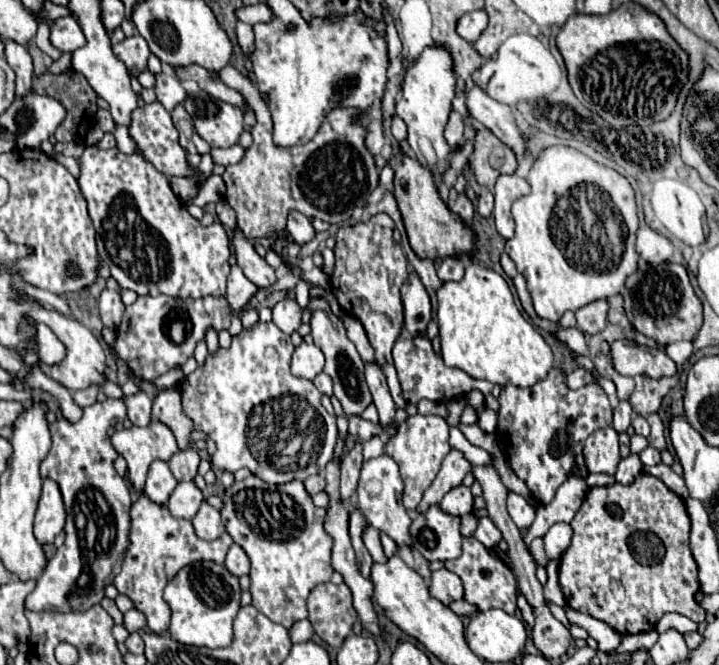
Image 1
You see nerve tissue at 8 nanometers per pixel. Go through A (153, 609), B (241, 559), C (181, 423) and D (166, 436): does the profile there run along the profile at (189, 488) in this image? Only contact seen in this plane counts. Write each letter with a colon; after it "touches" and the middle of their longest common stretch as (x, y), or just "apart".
A: touches (175, 516)
B: apart
C: apart
D: apart

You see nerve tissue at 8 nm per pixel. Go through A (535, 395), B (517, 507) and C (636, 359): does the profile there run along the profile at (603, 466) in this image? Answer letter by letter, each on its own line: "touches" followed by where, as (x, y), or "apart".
A: touches (590, 434)
B: apart
C: apart

